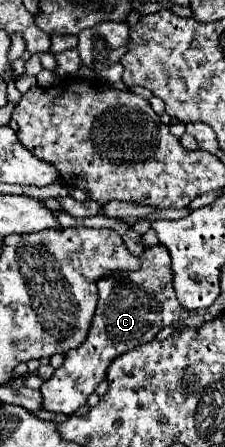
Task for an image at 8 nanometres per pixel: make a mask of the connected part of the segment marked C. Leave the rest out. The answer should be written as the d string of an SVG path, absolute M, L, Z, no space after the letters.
M163 245L145 247L139 259L139 271L99 281L99 305L85 343L77 349L71 349L65 357L65 363L55 369L53 377L39 389L43 397L41 407L45 411L73 415L81 405L87 403L87 397L95 391L97 383L105 379L107 365L115 357L123 355L129 349L135 349L137 345L153 341L163 327L169 327L175 319L185 319L191 315L177 301L169 251Z

